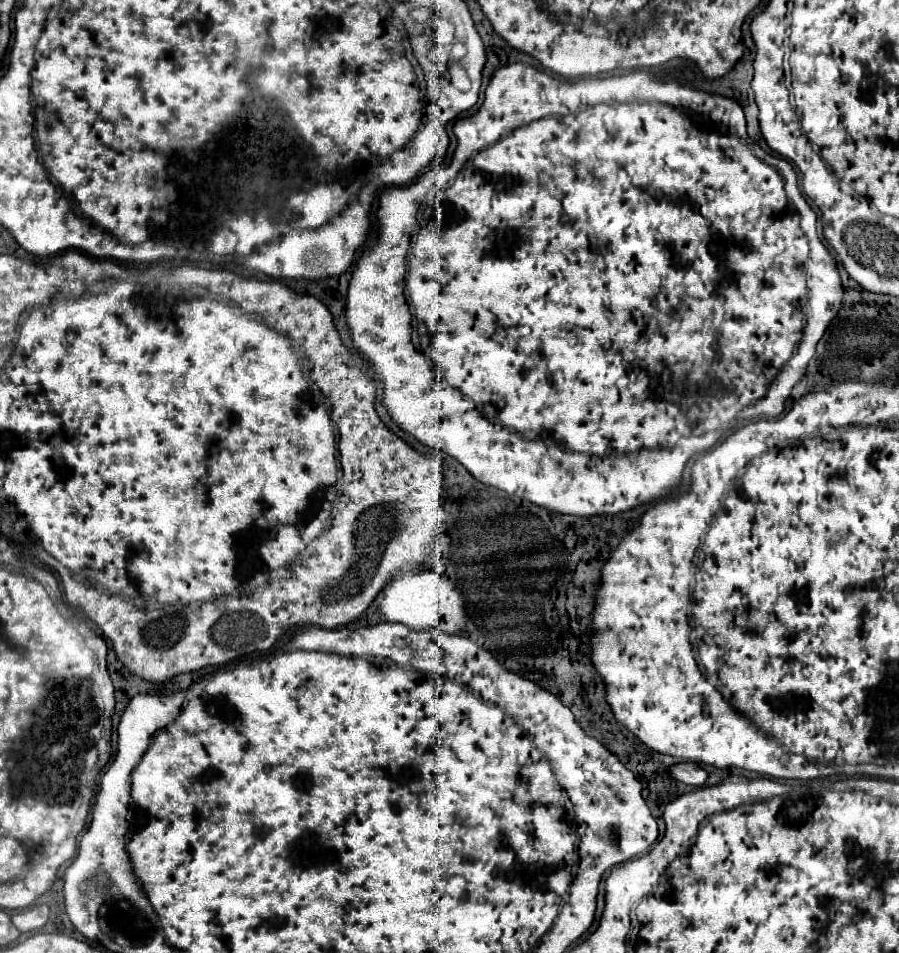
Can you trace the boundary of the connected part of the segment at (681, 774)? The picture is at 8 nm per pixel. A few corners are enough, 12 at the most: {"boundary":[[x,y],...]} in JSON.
{"boundary":[[676,763],[666,771],[676,781],[704,785],[708,773],[696,763]]}

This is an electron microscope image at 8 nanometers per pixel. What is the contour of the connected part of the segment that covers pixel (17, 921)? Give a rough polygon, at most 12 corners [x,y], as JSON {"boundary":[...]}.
{"boundary":[[48,905],[12,915],[12,923],[22,933],[38,931],[50,915]]}

